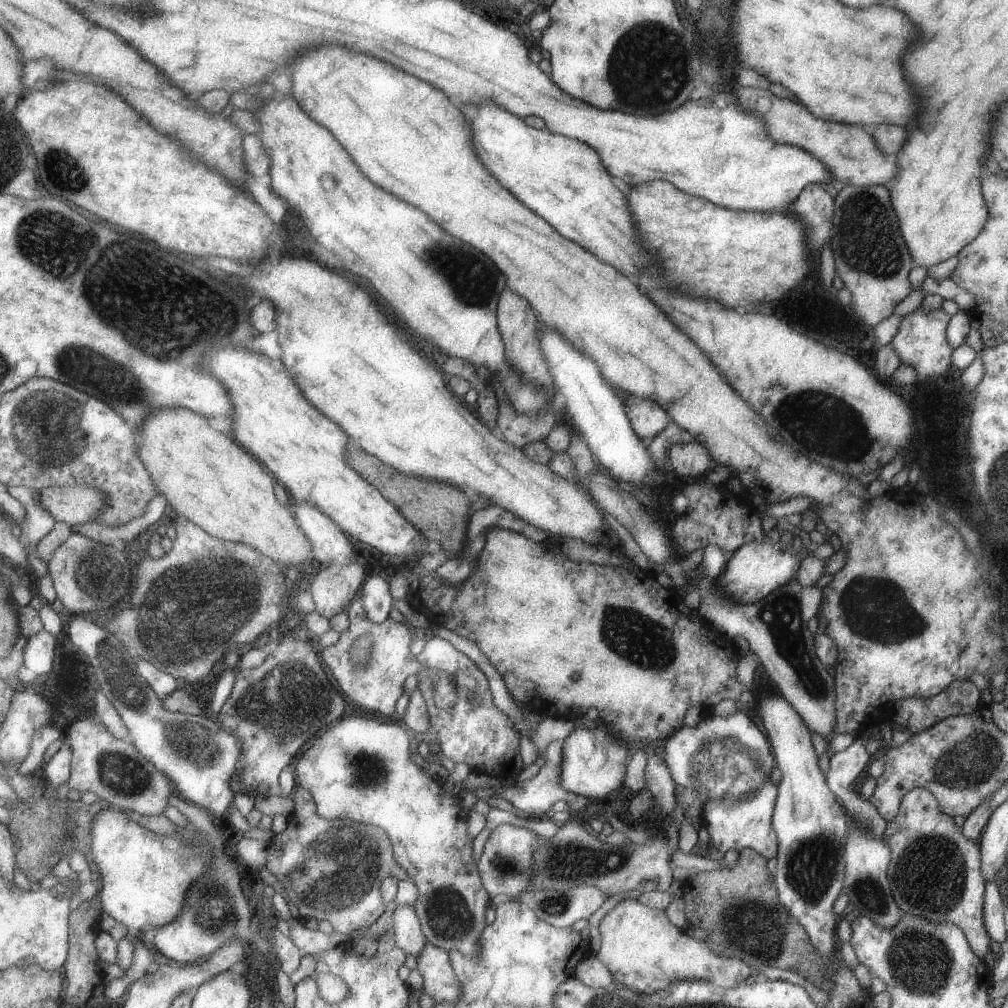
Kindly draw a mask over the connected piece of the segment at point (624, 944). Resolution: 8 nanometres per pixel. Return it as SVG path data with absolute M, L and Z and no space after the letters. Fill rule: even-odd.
M625 898L601 920L600 950L595 954L611 974L614 984L647 995L666 990L673 982L688 979L711 982L722 988L744 984L753 969L740 959L715 953L706 941L693 938L676 927L665 910L653 909L642 901Z

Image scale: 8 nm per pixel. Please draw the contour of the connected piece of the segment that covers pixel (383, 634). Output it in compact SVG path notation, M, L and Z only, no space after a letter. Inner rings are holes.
M360 596L355 600L348 612L352 620L352 627L348 632L344 632L339 643L323 650L322 660L332 670L334 677L338 680L344 694L349 699L356 701L358 705L363 705L370 711L392 716L396 714L396 704L400 702L400 698L405 692L408 678L411 675L419 676L422 672L426 672L426 674L430 674L436 680L435 703L440 708L446 708L446 710L457 703L459 694L456 676L450 674L450 672L438 670L438 668L426 667L418 660L416 654L412 652L412 645L417 637L417 634L412 633L417 633L417 631L410 624L397 622L394 618L390 618L383 624L374 623L368 617L364 600ZM368 634L372 634L374 642L376 642L374 644L374 654L372 654L372 658L370 658L370 662L366 666L364 664L356 664L352 660L354 644L356 644L356 640L360 640L362 636L368 636Z

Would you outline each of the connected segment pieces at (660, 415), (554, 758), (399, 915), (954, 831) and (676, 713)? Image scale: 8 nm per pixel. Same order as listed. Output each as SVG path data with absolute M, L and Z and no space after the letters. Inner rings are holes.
M630 398L626 402L626 408L634 432L637 432L637 435L643 439L659 435L672 421L658 404L650 402L650 400Z
M557 740L552 742L549 749L546 751L549 758L549 763L546 767L540 770L532 780L525 782L523 785L516 785L507 789L504 793L496 795L491 789L480 789L476 791L484 800L490 800L494 797L504 797L509 801L512 801L520 810L527 812L532 819L547 818L552 813L552 808L558 800L563 800L568 806L570 811L575 815L576 812L584 812L586 806L594 804L596 800L592 800L590 797L569 791L563 783L563 770L565 763L565 740Z
M412 904L397 906L391 922L397 934L398 945L402 946L408 954L419 958L426 950L429 941L426 938L421 917L418 915L417 906Z
M924 787L914 788L913 791L907 792L902 797L898 814L887 824L882 839L891 850L888 878L897 907L903 914L922 917L933 923L957 924L964 931L974 954L983 959L983 956L991 950L991 938L983 921L983 904L987 882L981 871L979 843L970 840L963 833L963 828L958 827L951 816L942 812L935 796Z
M494 527L491 528L487 532L487 545L485 546L484 550L482 550L479 558L478 558L478 568L474 575L472 575L464 584L461 584L458 586L457 584L450 584L450 582L446 582L440 574L438 574L438 571L430 572L420 564L420 560L417 559L416 562L414 562L414 566L411 563L410 566L404 566L404 568L400 568L402 570L402 574L406 574L410 580L412 580L412 590L409 594L409 602L411 605L419 612L423 612L428 619L432 623L437 624L444 624L444 626L448 626L451 630L454 632L457 632L460 636L469 638L470 640L473 640L474 642L477 642L484 652L489 656L489 659L492 660L493 664L496 665L496 668L504 675L504 678L506 679L508 688L510 689L510 692L514 695L514 698L522 704L526 704L530 706L530 708L536 708L537 710L541 710L544 714L546 714L548 717L562 717L567 718L568 720L572 720L574 716L576 718L583 718L583 716L586 714L587 710L589 708L596 708L599 712L600 721L602 720L602 723L604 726L610 730L611 734L614 734L614 736L620 737L622 740L627 742L627 745L631 747L631 750L637 747L642 747L647 754L647 767L645 770L645 781L646 781L646 788L650 790L653 796L653 800L655 801L655 804L658 805L658 810L664 814L664 816L672 816L674 814L674 810L676 810L676 798L675 798L675 790L679 786L674 782L673 776L670 774L670 769L667 767L667 764L665 760L661 757L661 747L663 744L663 740L667 739L674 731L677 731L679 728L682 728L684 726L684 716L686 716L686 711L691 706L703 706L704 709L709 712L714 708L721 700L732 698L732 700L735 700L737 702L738 708L742 708L744 712L748 710L748 708L756 708L757 709L757 695L756 698L754 698L754 694L756 692L752 690L748 690L748 688L742 683L738 681L738 662L740 661L741 656L736 656L736 654L732 654L730 652L730 656L724 656L722 654L722 650L720 648L714 648L714 644L710 644L710 642L700 642L700 640L710 640L708 636L706 636L706 627L708 626L708 623L704 620L702 616L700 616L698 611L695 611L691 606L691 601L682 596L677 588L674 590L674 586L670 588L664 588L662 587L656 580L654 573L644 573L639 570L631 570L631 568L626 568L622 566L611 566L611 565L600 565L597 563L592 563L589 561L582 561L579 562L578 560L575 560L574 558L570 558L564 550L561 548L561 541L555 541L552 539L549 542L546 543L539 543L536 542L534 539L531 539L529 536L526 536L525 534L522 534L521 532L512 530L512 529L505 529L502 527Z

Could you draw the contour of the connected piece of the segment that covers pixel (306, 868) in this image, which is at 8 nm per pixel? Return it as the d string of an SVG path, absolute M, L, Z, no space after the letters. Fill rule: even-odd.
M300 787L296 793L296 811L289 817L290 827L286 833L278 833L271 840L268 869L286 886L290 898L301 909L303 921L315 918L329 921L336 926L337 932L353 935L357 930L368 929L376 924L388 910L383 896L386 878L394 876L400 881L412 879L412 876L397 860L391 835L384 828L350 820L331 820L319 812L314 794Z

